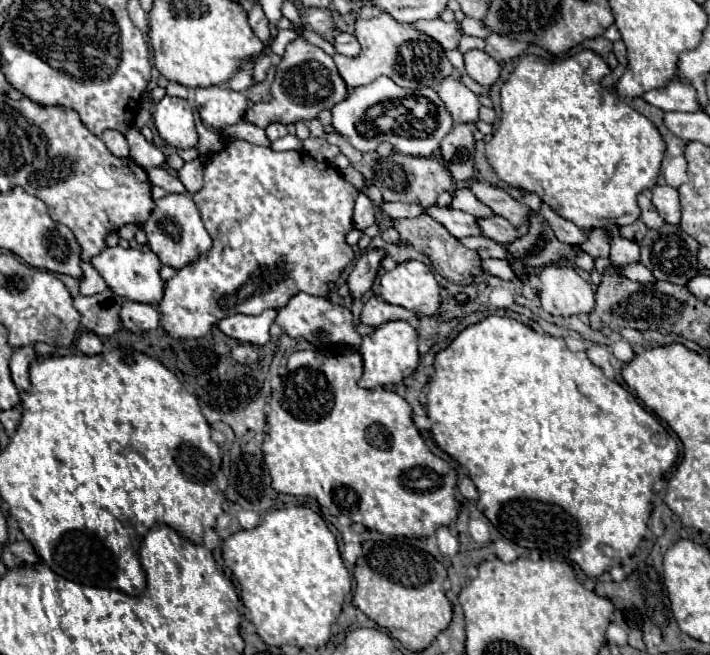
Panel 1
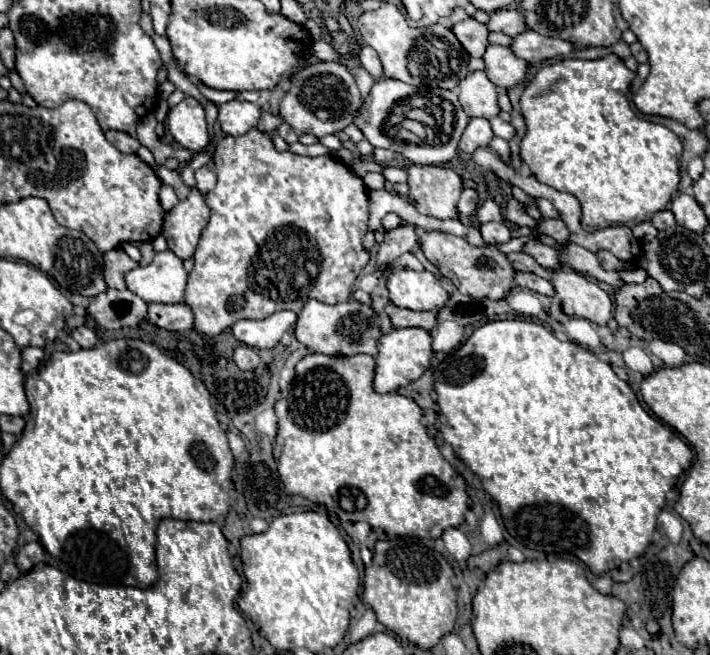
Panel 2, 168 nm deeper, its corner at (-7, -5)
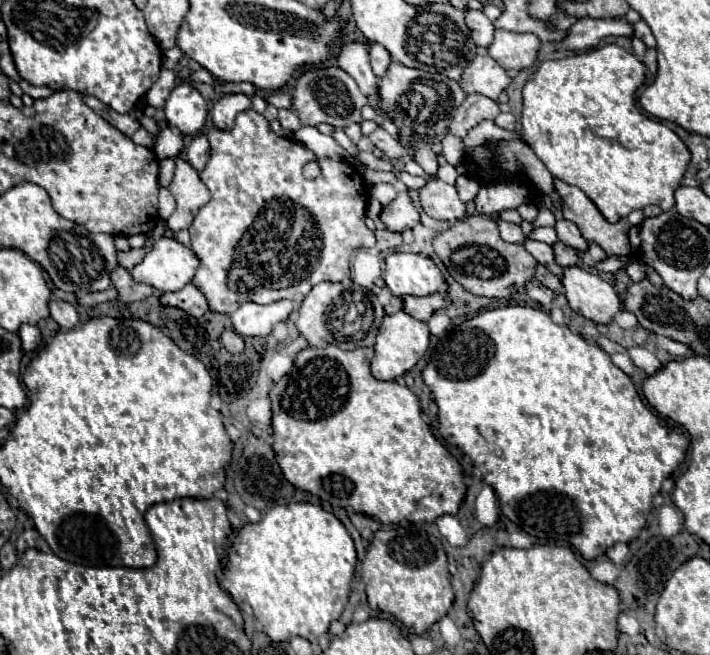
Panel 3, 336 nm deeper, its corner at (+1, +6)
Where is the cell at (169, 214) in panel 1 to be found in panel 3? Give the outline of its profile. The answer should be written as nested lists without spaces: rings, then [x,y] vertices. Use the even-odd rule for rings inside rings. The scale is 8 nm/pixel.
[[[183,157],[175,161],[175,175],[169,191],[177,199],[177,209],[167,219],[167,227],[177,233],[191,225],[195,213],[211,199],[211,195],[207,185],[199,179],[199,173]]]

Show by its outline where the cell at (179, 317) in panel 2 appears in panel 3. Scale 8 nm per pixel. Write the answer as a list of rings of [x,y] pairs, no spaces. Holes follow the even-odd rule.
[[[189,283],[187,287],[183,287],[181,291],[175,291],[175,293],[163,293],[161,295],[161,303],[163,305],[173,305],[173,307],[179,307],[183,311],[187,311],[189,315],[193,317],[201,317],[209,311],[209,305],[207,305],[207,297],[203,297],[203,293],[199,293],[199,289]]]

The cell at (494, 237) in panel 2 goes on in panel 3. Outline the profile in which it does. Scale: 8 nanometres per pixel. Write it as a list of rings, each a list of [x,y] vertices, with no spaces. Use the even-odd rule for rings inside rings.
[[[495,217],[495,221],[497,221],[499,229],[501,229],[501,239],[503,239],[503,241],[509,241],[509,243],[515,243],[515,245],[523,245],[523,243],[525,243],[525,233],[521,231],[519,225],[501,221],[499,217]]]

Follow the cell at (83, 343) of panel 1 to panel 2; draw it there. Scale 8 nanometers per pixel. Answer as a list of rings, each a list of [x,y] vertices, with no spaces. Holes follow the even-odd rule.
[[[81,326],[81,328],[73,330],[71,336],[73,336],[73,340],[75,340],[81,348],[93,348],[93,346],[97,344],[97,336],[95,336],[95,332],[89,330],[87,326]]]

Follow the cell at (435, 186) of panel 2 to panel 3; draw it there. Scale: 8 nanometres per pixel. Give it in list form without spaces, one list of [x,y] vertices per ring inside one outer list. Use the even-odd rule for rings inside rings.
[[[429,179],[423,189],[419,189],[419,199],[423,209],[439,221],[459,223],[463,217],[467,217],[467,207],[459,199],[453,185],[443,183],[441,179]]]

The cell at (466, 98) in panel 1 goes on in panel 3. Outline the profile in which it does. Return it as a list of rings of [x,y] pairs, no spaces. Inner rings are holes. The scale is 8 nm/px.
[[[477,55],[465,69],[461,79],[463,91],[469,93],[481,93],[491,99],[497,99],[501,91],[505,91],[511,85],[509,73],[489,55]]]

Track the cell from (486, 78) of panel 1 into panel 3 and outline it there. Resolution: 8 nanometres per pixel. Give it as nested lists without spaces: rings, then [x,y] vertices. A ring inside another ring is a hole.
[[[497,29],[495,39],[487,51],[507,71],[521,71],[533,67],[539,47],[541,41],[533,33],[513,33]]]

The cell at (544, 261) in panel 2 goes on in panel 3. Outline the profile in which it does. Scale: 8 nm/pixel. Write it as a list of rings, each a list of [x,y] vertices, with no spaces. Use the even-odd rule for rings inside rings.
[[[561,241],[557,245],[553,245],[555,249],[555,261],[561,265],[561,267],[573,267],[573,265],[581,265],[581,257],[577,255],[575,249],[563,245]]]

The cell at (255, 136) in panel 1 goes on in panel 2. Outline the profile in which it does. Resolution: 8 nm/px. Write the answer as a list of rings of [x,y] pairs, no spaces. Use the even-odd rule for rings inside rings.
[[[263,112],[263,114],[261,114],[261,120],[259,120],[259,124],[257,124],[257,128],[259,128],[259,132],[265,132],[265,134],[271,136],[273,130],[279,128],[279,124],[281,124],[279,116],[269,114],[269,112]]]

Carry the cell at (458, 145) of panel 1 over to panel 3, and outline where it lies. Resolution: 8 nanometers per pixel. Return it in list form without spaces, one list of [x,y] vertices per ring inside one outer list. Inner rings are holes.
[[[471,93],[465,97],[461,107],[455,109],[453,121],[449,125],[449,131],[457,137],[465,137],[469,129],[473,129],[483,119],[495,119],[499,115],[497,101],[483,97],[479,93]]]

